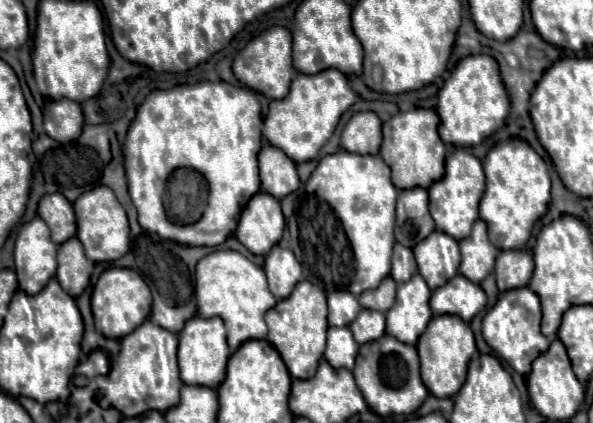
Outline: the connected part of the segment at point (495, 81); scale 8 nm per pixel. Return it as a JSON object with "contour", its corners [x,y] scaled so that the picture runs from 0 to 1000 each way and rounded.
{"contour":[[[820,128],[779,137],[739,217],[735,265],[742,274],[742,326],[749,340],[772,350],[796,350],[847,303],[860,270],[860,232],[847,199],[836,142]]]}

